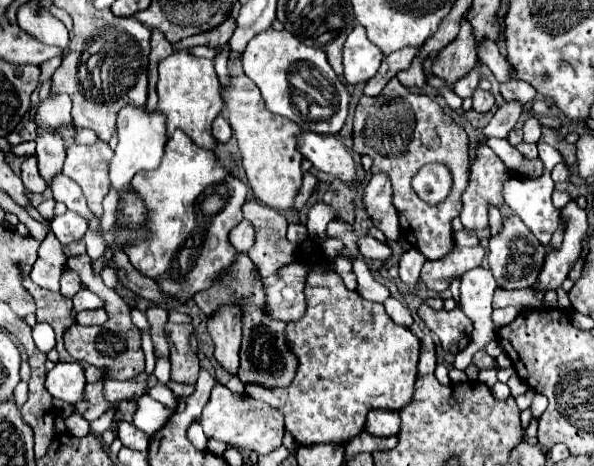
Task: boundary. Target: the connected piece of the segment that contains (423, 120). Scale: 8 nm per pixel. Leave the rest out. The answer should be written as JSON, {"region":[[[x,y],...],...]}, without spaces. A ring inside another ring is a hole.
{"region":[[[391,79],[383,89],[383,97],[369,101],[359,101],[355,109],[355,127],[353,127],[353,147],[359,155],[369,155],[373,159],[371,173],[385,173],[391,179],[393,187],[393,207],[399,213],[401,235],[407,243],[419,249],[427,259],[435,261],[445,257],[453,247],[453,229],[451,221],[459,215],[461,191],[467,183],[469,167],[469,137],[463,125],[455,123],[449,113],[445,113],[433,99],[421,93],[411,93]],[[377,109],[379,113],[371,113]],[[427,163],[441,163],[449,169],[453,185],[449,197],[437,205],[429,205],[415,195],[411,189],[413,175]]]}

